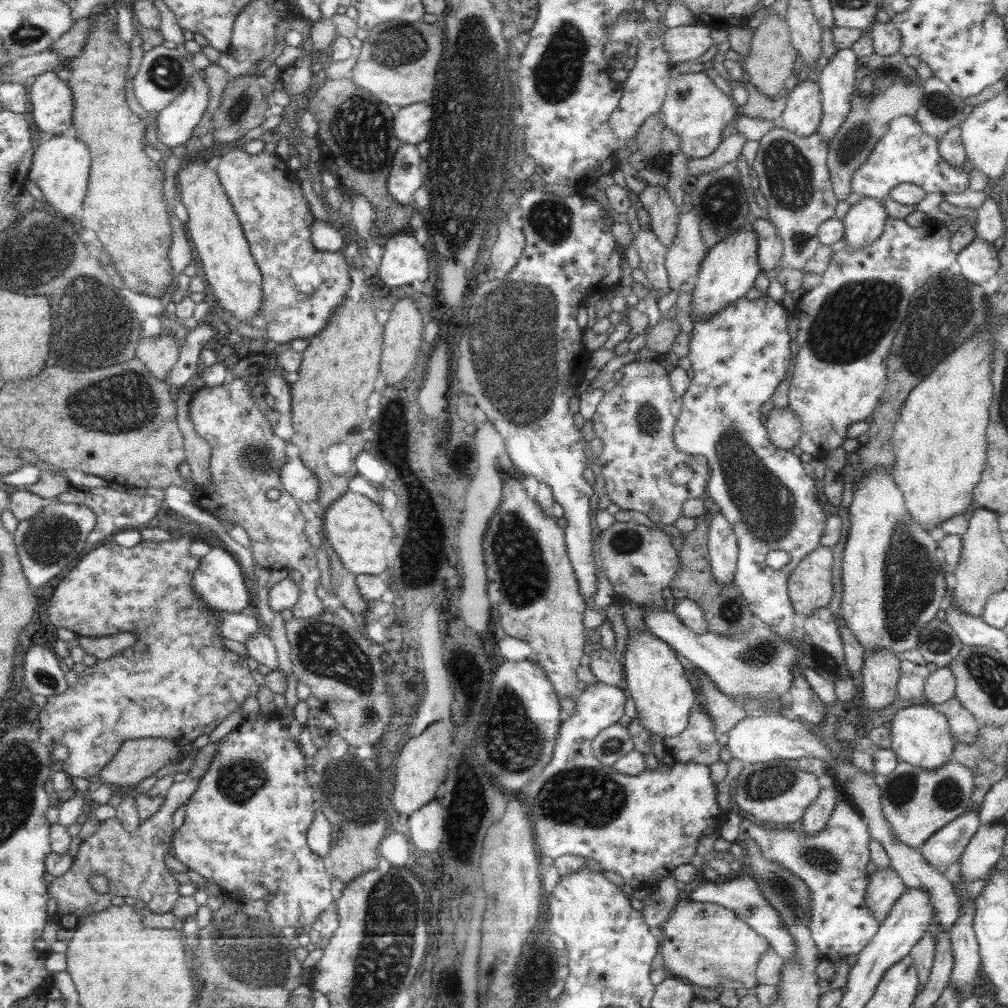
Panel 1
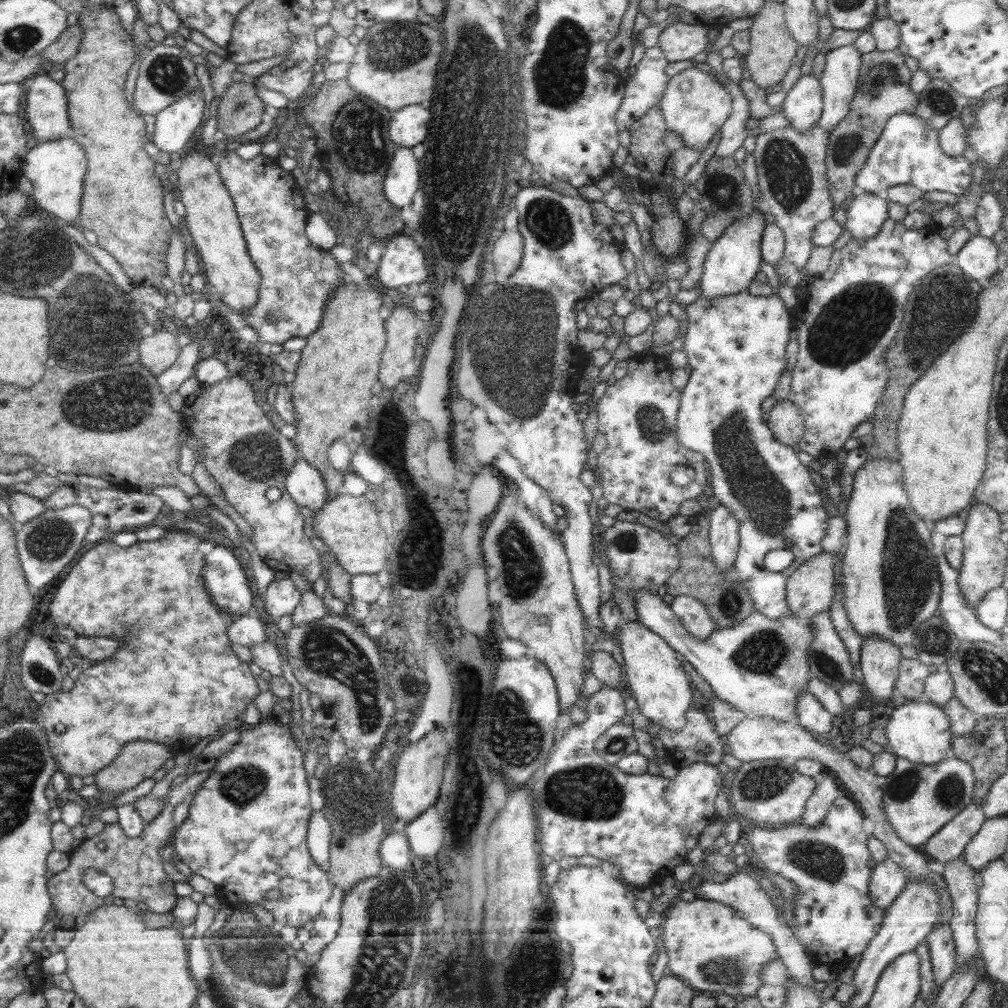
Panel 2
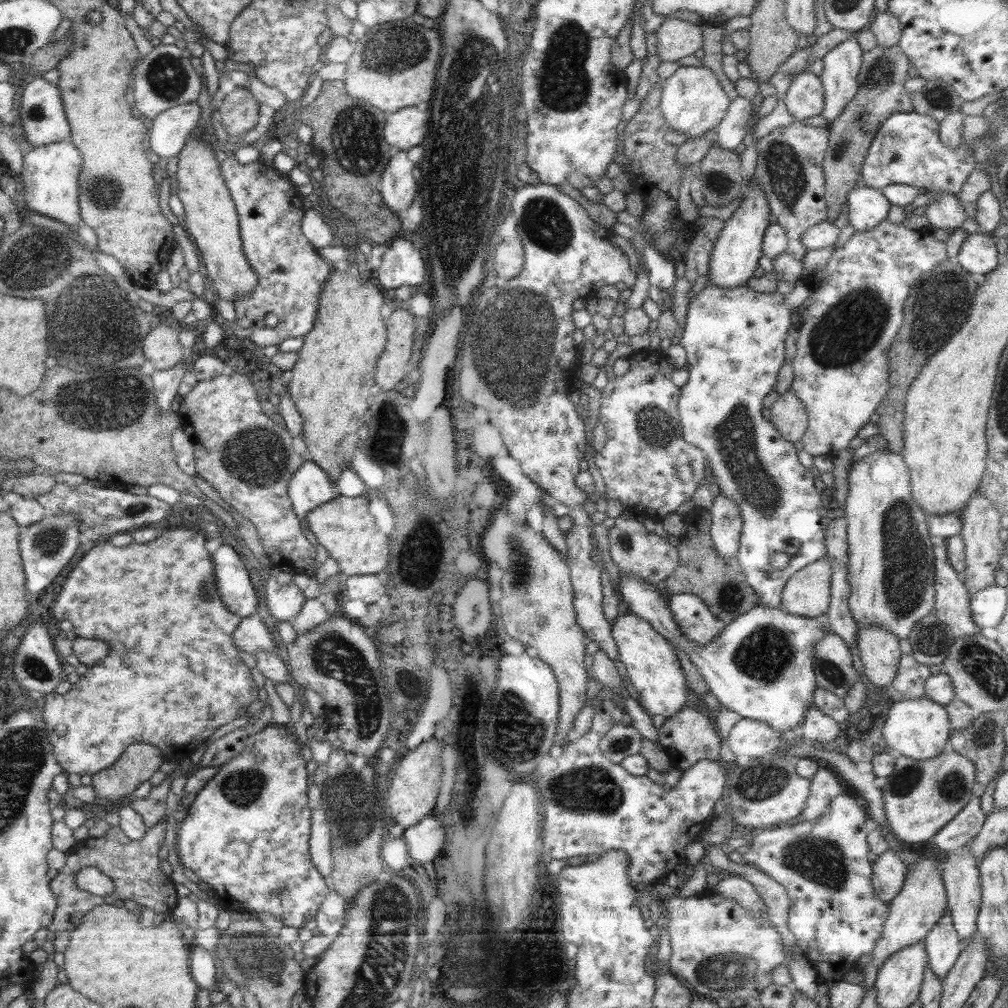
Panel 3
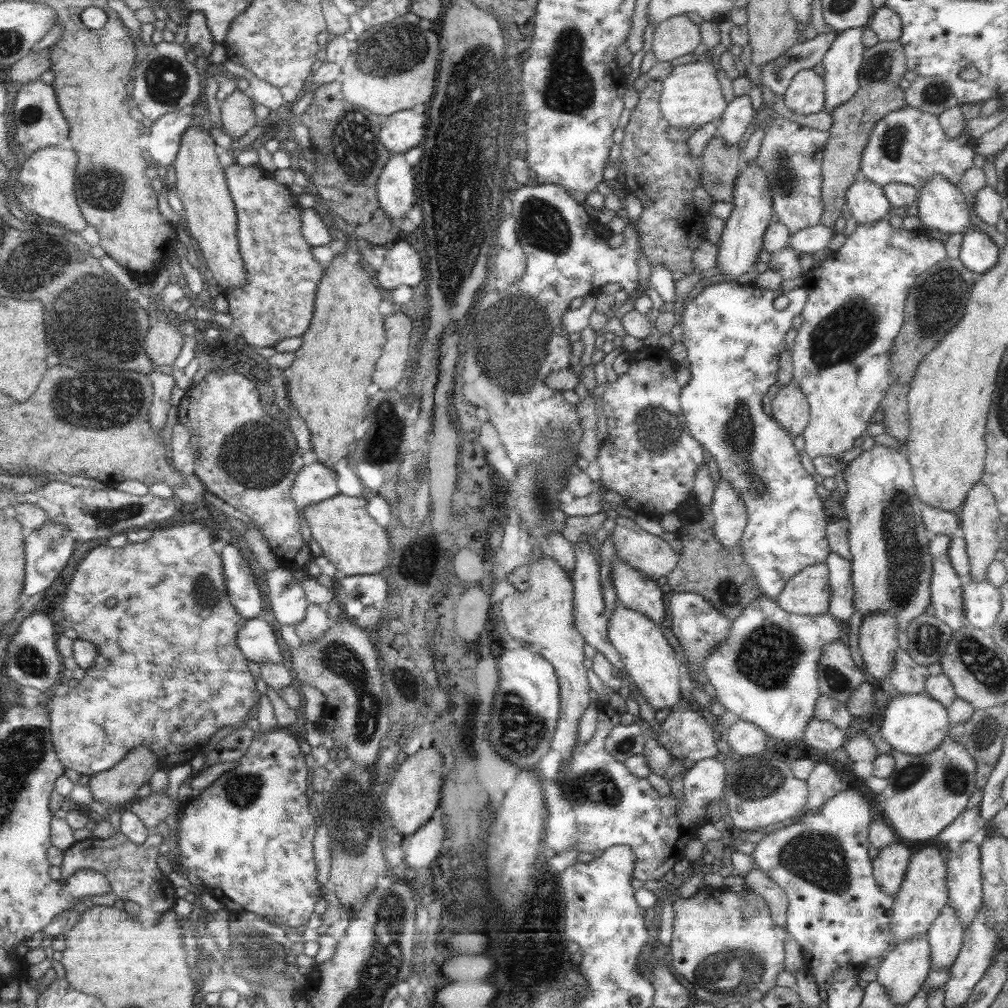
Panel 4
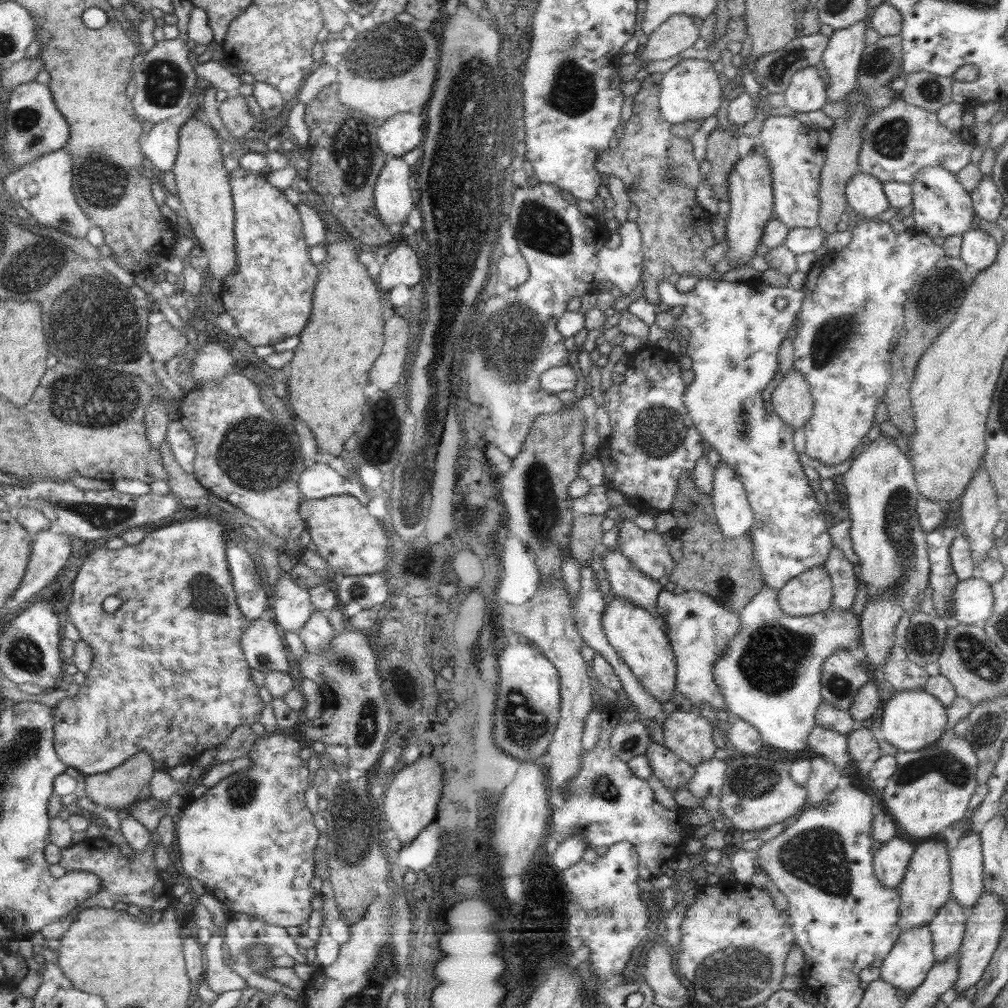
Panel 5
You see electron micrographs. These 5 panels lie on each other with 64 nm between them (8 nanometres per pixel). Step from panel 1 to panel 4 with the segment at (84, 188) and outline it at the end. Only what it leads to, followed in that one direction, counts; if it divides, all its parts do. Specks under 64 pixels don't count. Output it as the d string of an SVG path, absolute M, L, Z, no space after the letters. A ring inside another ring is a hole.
M68 145L42 148L24 157L20 166L21 170L13 175L16 184L13 194L21 202L24 211L31 216L36 216L36 219L44 219L45 222L64 224L68 232L82 234L88 222L82 216L76 195L74 195L74 176L76 176L78 166L76 151Z

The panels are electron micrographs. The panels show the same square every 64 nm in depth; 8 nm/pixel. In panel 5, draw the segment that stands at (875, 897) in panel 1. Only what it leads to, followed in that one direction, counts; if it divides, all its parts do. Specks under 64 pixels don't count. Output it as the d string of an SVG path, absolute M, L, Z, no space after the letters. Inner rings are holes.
M900 834L882 845L873 854L874 875L880 884L897 890L904 879L914 850L910 840Z

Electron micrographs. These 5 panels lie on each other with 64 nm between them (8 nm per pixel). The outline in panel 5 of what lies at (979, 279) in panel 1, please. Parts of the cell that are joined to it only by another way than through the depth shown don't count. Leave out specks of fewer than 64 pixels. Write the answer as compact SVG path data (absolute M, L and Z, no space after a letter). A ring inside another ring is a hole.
M968 229L963 234L960 258L976 270L986 270L996 262L996 240L981 229Z

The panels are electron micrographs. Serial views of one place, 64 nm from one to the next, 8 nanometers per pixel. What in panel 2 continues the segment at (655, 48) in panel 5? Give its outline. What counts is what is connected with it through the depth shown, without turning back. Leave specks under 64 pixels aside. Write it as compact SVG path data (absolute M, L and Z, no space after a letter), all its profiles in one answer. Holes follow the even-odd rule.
M676 21L659 35L658 46L666 55L668 62L691 60L700 52L706 51L708 26L698 22L696 25Z

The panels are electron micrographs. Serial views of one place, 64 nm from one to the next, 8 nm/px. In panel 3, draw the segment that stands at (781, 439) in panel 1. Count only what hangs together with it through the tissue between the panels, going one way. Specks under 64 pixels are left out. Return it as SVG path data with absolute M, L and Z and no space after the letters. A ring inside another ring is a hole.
M790 390L780 395L771 410L769 420L772 426L780 432L780 436L788 442L800 441L808 426L808 415L793 391Z

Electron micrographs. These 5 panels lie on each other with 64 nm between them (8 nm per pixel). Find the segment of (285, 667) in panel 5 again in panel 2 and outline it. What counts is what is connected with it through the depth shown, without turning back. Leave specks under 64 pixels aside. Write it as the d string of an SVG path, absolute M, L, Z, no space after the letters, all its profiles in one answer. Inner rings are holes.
M254 613L240 615L239 617L234 617L232 623L228 625L226 637L229 642L250 648L252 645L262 643L264 639L271 637L271 631L267 627Z

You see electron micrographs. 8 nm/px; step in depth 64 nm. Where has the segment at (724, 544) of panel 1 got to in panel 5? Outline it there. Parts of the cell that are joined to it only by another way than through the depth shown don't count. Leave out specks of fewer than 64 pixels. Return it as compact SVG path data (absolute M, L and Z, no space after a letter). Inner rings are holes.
M720 461L714 472L711 493L714 516L724 538L734 540L750 529L754 522L752 508L746 498L746 490L733 471Z

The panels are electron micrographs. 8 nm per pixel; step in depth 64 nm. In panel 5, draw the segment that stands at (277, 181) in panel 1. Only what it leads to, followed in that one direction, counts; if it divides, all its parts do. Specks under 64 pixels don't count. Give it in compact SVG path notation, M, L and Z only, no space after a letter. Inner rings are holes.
M240 166L234 168L234 170L229 173L229 178L235 210L234 238L236 239L236 259L238 259L238 266L234 276L224 278L224 282L222 282L221 286L220 297L225 311L234 319L234 336L244 339L250 346L274 346L274 344L283 342L289 337L299 336L308 325L308 320L312 310L313 290L318 280L320 266L312 263L312 260L310 259L310 247L305 240L303 224L299 212L297 211L297 206L293 205L286 199L282 190L270 185L270 183L266 180L266 176L258 175L258 173L252 174L252 172Z

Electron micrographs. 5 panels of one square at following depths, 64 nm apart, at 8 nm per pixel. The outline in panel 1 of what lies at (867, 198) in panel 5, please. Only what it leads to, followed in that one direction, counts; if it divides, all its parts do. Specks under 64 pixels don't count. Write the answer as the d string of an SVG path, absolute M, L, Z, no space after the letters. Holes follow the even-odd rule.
M864 197L843 218L844 240L852 252L864 250L882 236L888 214L883 204Z

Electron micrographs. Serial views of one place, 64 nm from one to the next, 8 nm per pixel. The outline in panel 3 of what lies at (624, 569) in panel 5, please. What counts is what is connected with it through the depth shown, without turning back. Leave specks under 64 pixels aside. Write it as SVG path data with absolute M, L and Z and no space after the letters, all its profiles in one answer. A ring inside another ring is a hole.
M621 574L619 589L622 599L629 605L636 617L646 620L673 647L686 652L686 656L698 668L700 676L706 680L710 691L718 698L721 705L738 713L741 717L764 721L776 731L799 730L802 719L806 718L806 711L808 711L808 705L812 701L817 684L816 676L814 676L814 649L816 649L816 643L822 637L826 637L826 633L831 629L827 615L814 618L800 617L780 609L760 607L757 602L755 608L736 620L732 620L710 643L698 645L682 633L682 629L678 627L670 611L669 602L655 585L642 582L634 574Z

